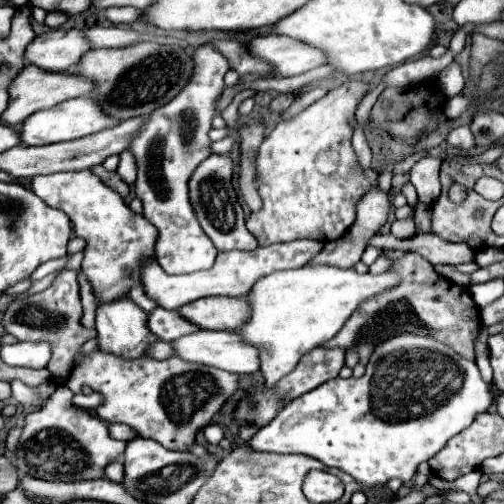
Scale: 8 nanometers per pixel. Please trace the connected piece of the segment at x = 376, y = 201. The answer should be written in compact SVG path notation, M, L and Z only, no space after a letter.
M372 187L372 189L360 199L356 211L358 211L356 221L354 221L354 225L348 229L348 233L344 233L344 235L342 235L340 239L336 239L336 241L328 241L326 247L322 249L322 253L318 253L312 261L308 261L308 265L320 265L320 263L324 263L324 265L332 265L332 267L338 267L338 269L352 269L352 267L360 261L362 251L366 249L368 239L386 223L388 213L390 213L390 197L388 197L388 193L380 191L378 187Z

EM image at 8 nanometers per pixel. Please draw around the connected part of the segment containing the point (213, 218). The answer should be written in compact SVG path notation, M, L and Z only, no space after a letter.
M210 155L204 163L198 165L198 169L190 177L190 203L196 211L198 223L202 231L210 237L210 241L216 245L218 251L230 251L230 249L244 249L252 251L258 247L256 237L246 229L244 223L244 211L238 203L234 185L232 185L232 171L234 163L230 155Z

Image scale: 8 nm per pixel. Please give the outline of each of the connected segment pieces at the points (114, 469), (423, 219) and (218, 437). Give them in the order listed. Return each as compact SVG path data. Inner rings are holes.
M112 461L112 465L108 465L108 469L104 469L104 477L110 479L110 481L120 483L122 475L124 475L124 467L122 467L120 461Z
M418 203L414 211L418 211L418 233L428 233L430 231L430 207L424 203Z
M210 423L210 425L204 429L204 437L206 437L208 445L216 447L216 445L224 439L224 431L222 431L222 427L220 427L218 423Z

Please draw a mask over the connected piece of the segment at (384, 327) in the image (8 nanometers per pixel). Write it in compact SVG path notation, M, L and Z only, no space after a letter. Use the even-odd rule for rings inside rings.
M404 253L400 259L392 263L388 271L394 271L400 277L400 285L360 303L356 313L352 313L352 317L344 323L344 329L340 329L340 333L332 337L332 341L328 341L328 345L324 347L352 347L360 355L360 361L366 363L372 349L380 341L388 339L394 333L408 331L434 337L436 341L450 345L460 355L474 359L472 339L480 329L480 319L478 307L472 301L470 291L438 275L434 267L428 261L424 261L418 253Z

